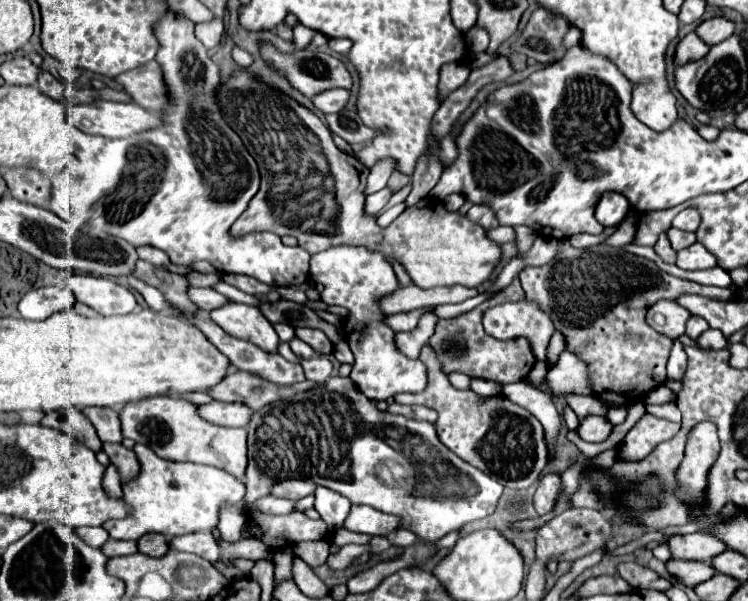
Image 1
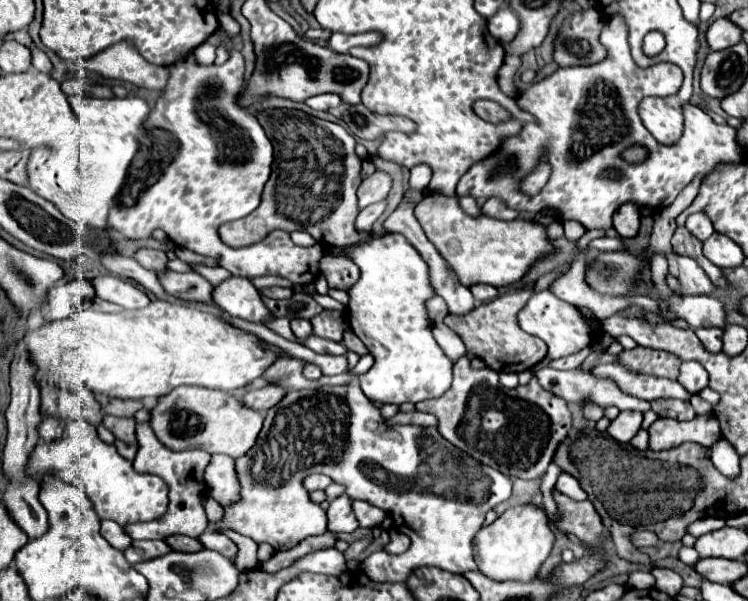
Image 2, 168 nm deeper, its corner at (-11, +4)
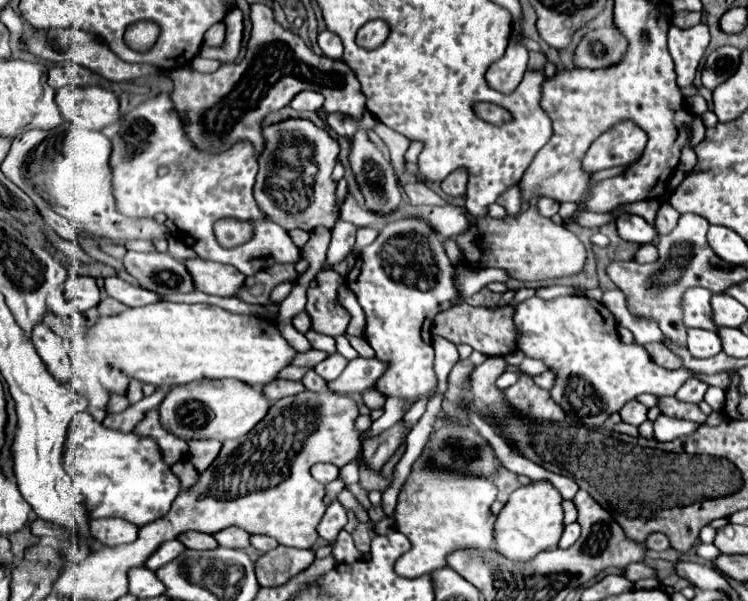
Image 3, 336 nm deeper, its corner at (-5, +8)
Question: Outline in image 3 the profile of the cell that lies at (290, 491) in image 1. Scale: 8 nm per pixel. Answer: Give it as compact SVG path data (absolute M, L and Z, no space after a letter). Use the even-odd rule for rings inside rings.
M315 464L311 468L311 474L313 474L315 480L319 480L323 484L329 484L339 476L339 468L335 464Z

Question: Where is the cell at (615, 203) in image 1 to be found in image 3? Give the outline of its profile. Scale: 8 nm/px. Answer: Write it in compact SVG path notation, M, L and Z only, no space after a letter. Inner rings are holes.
M621 214L617 218L617 230L619 236L627 242L635 242L635 244L657 242L657 230L651 224L647 224L641 216L635 214Z

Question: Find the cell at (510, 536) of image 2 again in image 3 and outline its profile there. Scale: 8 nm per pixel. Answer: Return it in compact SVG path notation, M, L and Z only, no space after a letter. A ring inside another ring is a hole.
M545 480L531 482L517 488L495 522L495 544L497 552L505 554L511 560L531 560L541 550L553 550L559 544L559 538L565 530L563 524L563 496L559 490Z

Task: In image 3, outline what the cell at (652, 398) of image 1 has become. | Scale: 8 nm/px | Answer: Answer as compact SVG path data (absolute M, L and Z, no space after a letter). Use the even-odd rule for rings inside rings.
M537 296L521 302L515 308L515 330L517 330L517 348L523 350L529 358L539 358L547 364L547 368L555 374L555 384L551 388L551 398L565 410L567 418L573 422L583 422L585 426L601 426L611 414L619 412L625 402L633 400L635 396L649 392L655 396L673 396L685 380L689 378L701 378L707 386L719 386L721 390L729 388L731 376L729 372L719 372L713 376L697 374L687 368L679 370L665 370L649 358L647 350L643 346L629 346L623 344L617 336L617 322L613 320L613 314L597 300L591 300L587 296L565 296L555 300L541 300Z

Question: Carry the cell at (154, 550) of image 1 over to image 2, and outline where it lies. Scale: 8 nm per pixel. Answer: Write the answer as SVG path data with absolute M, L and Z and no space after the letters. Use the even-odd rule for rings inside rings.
M167 536L165 542L171 546L171 550L179 550L179 552L197 552L203 548L197 538L189 538L189 536Z

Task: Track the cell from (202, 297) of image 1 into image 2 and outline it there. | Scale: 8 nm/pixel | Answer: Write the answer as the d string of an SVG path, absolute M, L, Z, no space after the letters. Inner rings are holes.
M165 272L159 274L159 280L163 284L163 288L177 296L177 298L185 298L185 300L199 300L199 302L209 302L211 300L211 292L213 286L197 272L187 272L187 274L179 274L179 272Z

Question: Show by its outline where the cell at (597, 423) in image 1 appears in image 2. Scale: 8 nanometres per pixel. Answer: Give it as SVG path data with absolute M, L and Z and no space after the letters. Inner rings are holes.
M619 412L619 416L611 420L611 424L607 426L607 434L611 434L613 440L629 442L641 428L641 420L643 420L641 412Z

